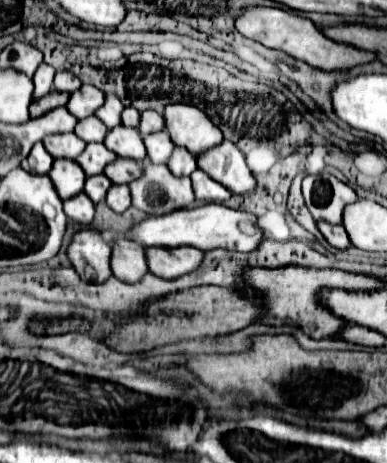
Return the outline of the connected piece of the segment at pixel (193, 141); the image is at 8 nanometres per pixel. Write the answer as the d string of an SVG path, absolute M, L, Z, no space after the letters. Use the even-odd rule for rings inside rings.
M168 104L164 108L164 128L176 146L190 150L194 156L202 150L222 142L222 132L218 126L206 118L196 106L190 104Z

